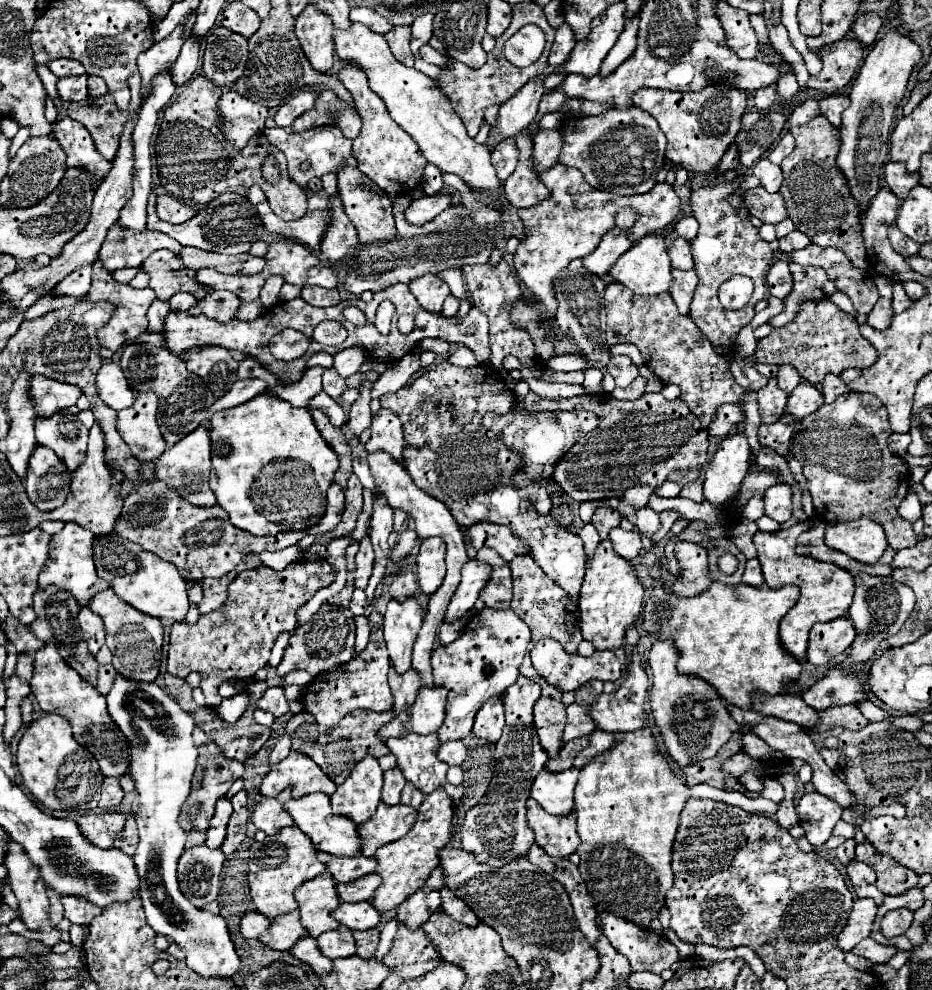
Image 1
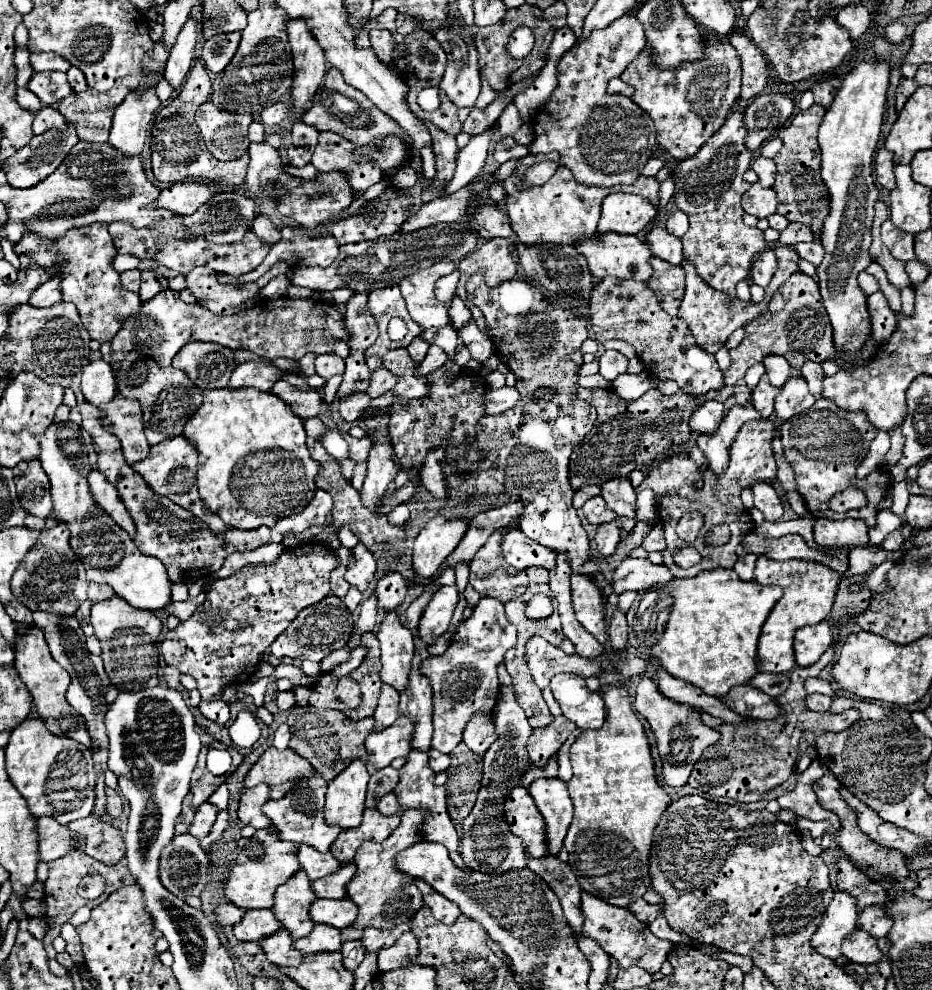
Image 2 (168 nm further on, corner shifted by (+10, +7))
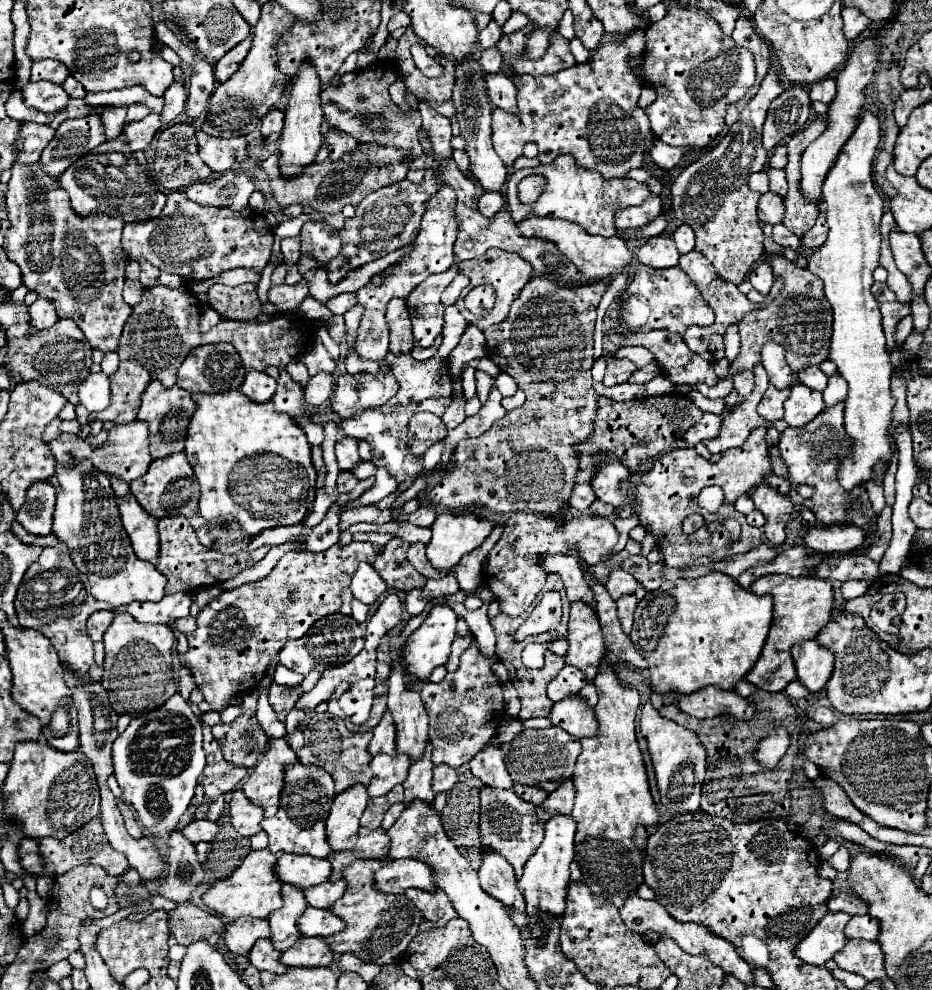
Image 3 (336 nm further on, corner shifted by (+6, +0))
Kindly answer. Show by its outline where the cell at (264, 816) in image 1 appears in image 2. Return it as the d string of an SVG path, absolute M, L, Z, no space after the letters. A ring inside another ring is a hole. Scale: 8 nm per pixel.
M268 786L262 788L244 788L240 794L240 808L238 808L238 818L246 826L254 828L268 828L270 820L262 816L262 804L268 800Z

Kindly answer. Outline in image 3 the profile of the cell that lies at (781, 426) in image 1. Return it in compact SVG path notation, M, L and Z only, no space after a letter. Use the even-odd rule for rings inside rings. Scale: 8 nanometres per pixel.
M766 427L754 429L748 435L748 439L742 447L736 447L736 449L722 453L718 463L710 463L710 461L702 459L690 447L688 449L674 449L668 455L662 455L660 459L656 459L652 469L642 473L642 477L634 483L632 495L638 501L636 513L640 515L640 525L646 531L650 531L652 535L658 537L658 547L664 549L664 563L668 567L686 567L688 563L692 563L694 559L698 559L702 555L712 557L712 545L710 547L700 545L702 533L706 535L706 525L702 527L700 535L694 535L694 539L690 539L682 533L682 521L692 513L702 513L706 523L722 523L728 517L738 519L740 525L742 525L742 541L726 547L722 557L746 553L760 543L762 531L746 523L746 517L734 509L734 501L740 495L756 489L762 483L766 483L766 477L770 473L772 473L772 461L770 461L770 453L768 453L768 445L766 445ZM708 485L718 485L718 487L724 489L724 495L726 495L724 497L724 509L718 511L718 513L708 513L708 511L700 509L698 503L696 503L696 495L700 493L700 489L708 487Z

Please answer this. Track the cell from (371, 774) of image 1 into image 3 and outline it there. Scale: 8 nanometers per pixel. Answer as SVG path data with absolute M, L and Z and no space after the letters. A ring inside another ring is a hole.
M362 783L348 787L334 797L330 815L326 819L326 835L328 843L332 845L332 851L354 849L358 841L360 817L366 809L366 803L368 791L366 787L362 787Z

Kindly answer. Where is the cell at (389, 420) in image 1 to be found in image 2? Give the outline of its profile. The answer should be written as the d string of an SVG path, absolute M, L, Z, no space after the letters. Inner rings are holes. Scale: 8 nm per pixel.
M366 392L348 394L348 396L340 398L340 416L346 422L354 422L354 420L358 420L358 414L362 414L366 404L370 404L370 396Z

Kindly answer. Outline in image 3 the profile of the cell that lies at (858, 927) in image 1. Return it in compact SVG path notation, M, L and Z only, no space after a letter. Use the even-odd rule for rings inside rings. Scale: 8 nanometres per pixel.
M828 913L812 931L810 935L796 947L796 955L810 965L824 965L830 961L844 945L846 935L844 929L850 921L850 915L846 913Z

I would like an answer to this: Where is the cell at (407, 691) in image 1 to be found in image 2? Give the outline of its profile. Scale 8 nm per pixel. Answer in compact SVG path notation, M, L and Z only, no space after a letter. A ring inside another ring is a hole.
M382 686L382 694L378 698L378 708L374 712L374 732L380 732L394 724L398 718L398 692L390 686Z

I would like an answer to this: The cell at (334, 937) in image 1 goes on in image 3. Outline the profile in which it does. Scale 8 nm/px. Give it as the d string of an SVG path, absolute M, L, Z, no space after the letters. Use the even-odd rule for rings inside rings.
M302 937L292 949L284 951L280 961L288 967L328 967L334 961L334 951L330 951L330 947L326 947L324 939L318 937Z

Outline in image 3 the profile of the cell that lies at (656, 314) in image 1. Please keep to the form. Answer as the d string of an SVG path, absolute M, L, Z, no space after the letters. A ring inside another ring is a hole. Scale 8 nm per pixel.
M610 329L608 339L610 339L610 343L614 343L618 347L626 347L626 345L642 345L642 347L646 347L654 355L654 359L660 363L662 375L666 375L666 379L670 379L674 385L698 385L698 383L716 385L718 383L718 375L714 373L712 363L708 363L700 355L694 355L686 347L682 335L678 335L678 333L656 329L656 331L650 331L650 333L628 333L628 335L622 335L622 333Z

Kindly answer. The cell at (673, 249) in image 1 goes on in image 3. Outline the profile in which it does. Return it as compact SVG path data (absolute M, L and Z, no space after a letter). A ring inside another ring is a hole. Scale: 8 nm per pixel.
M658 235L658 237L650 237L640 249L638 249L638 261L654 267L654 269L666 269L666 267L674 267L678 265L678 249L674 247L674 239L666 237L666 235Z

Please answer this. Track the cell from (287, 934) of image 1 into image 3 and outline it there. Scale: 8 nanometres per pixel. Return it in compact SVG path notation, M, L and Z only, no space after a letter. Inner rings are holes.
M242 917L236 921L226 921L224 943L234 955L246 955L252 943L260 937L270 937L270 925L266 919Z

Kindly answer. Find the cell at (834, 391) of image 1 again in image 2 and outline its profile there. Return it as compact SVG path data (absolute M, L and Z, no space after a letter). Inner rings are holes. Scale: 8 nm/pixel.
M806 362L800 370L800 374L804 376L804 380L808 382L810 386L810 392L820 398L820 392L822 392L822 380L824 380L824 372L822 372L822 366L816 364L816 362Z

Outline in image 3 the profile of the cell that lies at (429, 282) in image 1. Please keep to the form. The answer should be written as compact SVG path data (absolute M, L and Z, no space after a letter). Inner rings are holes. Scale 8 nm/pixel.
M450 267L444 273L434 273L426 277L418 287L414 287L414 291L410 291L410 295L406 297L412 331L422 347L430 347L434 339L442 333L444 305L440 301L440 295L456 275L458 267Z

